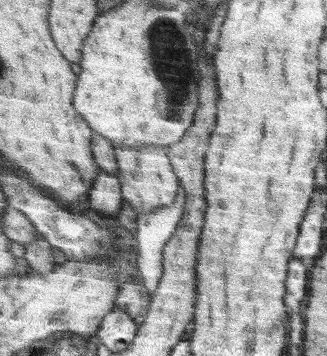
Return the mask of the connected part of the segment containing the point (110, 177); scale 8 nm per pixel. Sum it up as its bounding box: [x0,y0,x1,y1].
[89,172,125,218]

